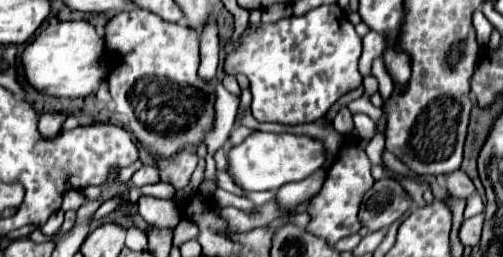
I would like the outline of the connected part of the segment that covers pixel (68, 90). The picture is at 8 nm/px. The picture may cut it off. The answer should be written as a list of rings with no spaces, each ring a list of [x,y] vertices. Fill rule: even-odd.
[[[81,20],[81,22],[57,22],[57,28],[49,28],[41,32],[31,44],[21,52],[21,66],[25,80],[45,96],[57,98],[79,98],[93,94],[95,88],[103,84],[103,76],[109,68],[109,60],[105,50],[101,50],[103,36],[97,30]]]

